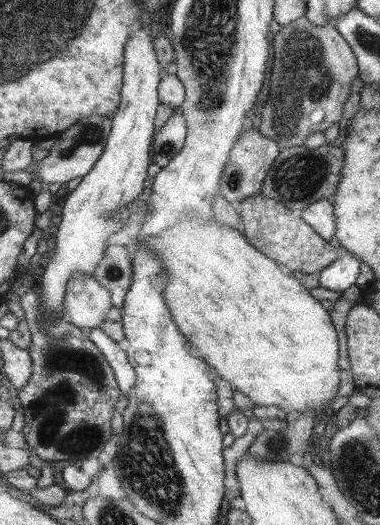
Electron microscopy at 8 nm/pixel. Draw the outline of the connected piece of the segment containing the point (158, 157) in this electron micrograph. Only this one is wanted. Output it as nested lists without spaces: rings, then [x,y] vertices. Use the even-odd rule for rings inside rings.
[[[173,114],[156,131],[155,140],[151,148],[151,161],[160,168],[167,166],[172,158],[178,154],[186,139],[187,125],[183,115]]]

